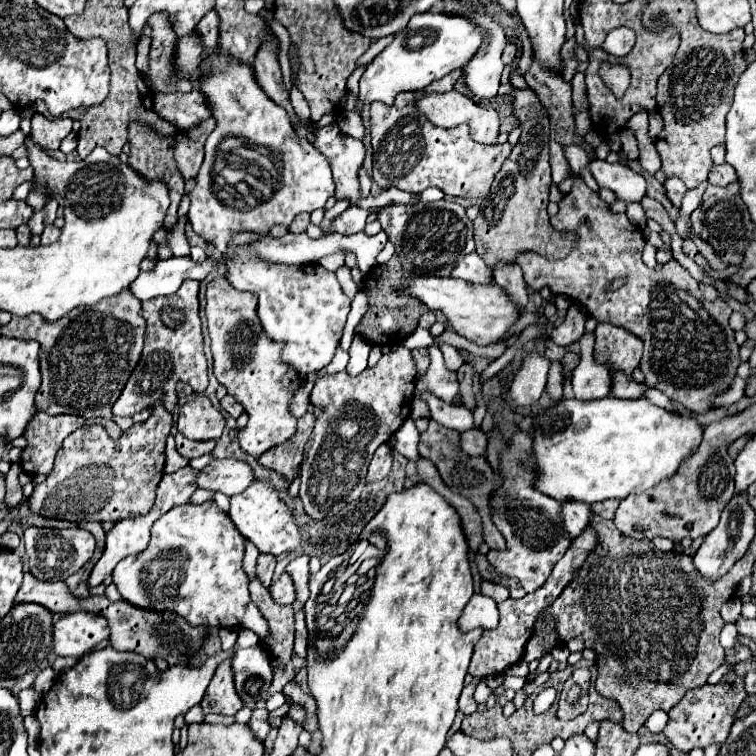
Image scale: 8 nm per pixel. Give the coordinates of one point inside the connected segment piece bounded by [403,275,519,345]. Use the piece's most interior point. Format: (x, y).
(481, 313)

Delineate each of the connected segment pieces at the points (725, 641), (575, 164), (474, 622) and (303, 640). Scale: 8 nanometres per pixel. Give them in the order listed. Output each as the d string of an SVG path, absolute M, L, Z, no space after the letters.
M725 625L725 629L721 631L721 645L723 647L733 647L735 645L735 637L737 637L737 629L735 625Z
M564 146L563 150L572 171L576 174L579 174L592 161L589 153L579 146Z
M481 593L473 595L471 601L465 605L457 625L461 627L461 631L473 631L473 629L493 629L497 627L499 621L499 611L497 611L497 603L491 597L485 597Z
M303 610L297 611L294 615L295 633L294 633L294 652L299 657L307 655L307 626Z

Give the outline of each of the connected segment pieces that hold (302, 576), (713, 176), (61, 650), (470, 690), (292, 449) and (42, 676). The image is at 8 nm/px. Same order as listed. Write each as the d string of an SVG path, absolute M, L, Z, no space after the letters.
M299 555L295 557L285 571L291 575L295 587L297 587L297 601L303 605L309 597L309 589L307 589L307 581L309 581L309 557L307 555Z
M729 163L713 165L713 169L709 171L709 183L711 185L729 185L733 181L737 181L737 175Z
M89 611L67 613L53 625L53 651L63 657L81 657L107 637L105 617Z
M473 677L473 681L469 685L465 685L463 693L461 693L461 699L459 699L459 711L463 711L463 715L473 715L477 709L475 709L475 687L481 679L479 677Z
M307 413L305 417L301 417L299 423L297 423L297 433L293 435L293 439L289 439L285 445L279 445L279 447L271 449L269 453L261 455L259 463L263 467L279 473L287 481L287 485L291 485L293 479L299 473L303 447L309 441L313 425L315 425L315 415L313 413Z
M47 667L47 669L43 669L43 671L37 675L37 679L35 679L35 683L33 683L33 689L43 697L43 695L51 689L53 679L55 679L55 671L53 671L51 667Z

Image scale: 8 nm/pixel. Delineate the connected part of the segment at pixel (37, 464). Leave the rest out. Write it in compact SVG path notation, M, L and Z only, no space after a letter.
M37 413L25 431L25 439L29 445L23 449L21 469L29 475L49 475L63 439L85 423L87 419L77 415L51 417L47 413Z

